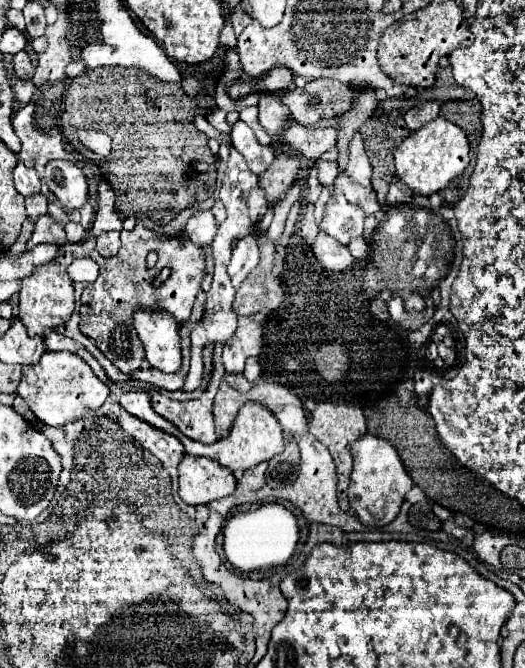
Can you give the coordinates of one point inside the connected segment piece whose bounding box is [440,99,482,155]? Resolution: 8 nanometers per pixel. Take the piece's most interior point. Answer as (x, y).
(466, 114)

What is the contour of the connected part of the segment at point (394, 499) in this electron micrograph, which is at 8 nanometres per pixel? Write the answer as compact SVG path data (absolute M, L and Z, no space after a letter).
M366 433L366 437L360 437L352 443L352 473L350 473L350 485L348 485L348 503L356 511L358 519L364 525L372 527L384 527L394 521L394 517L400 511L400 505L404 501L404 495L412 489L412 479L406 473L396 449L380 437L374 437Z

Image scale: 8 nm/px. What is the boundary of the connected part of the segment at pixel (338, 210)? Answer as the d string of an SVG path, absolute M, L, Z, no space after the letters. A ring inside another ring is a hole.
M334 189L330 201L326 203L326 209L324 209L322 229L346 245L350 239L356 239L362 235L364 217L366 215L364 215L362 207L350 205L346 201L344 193Z

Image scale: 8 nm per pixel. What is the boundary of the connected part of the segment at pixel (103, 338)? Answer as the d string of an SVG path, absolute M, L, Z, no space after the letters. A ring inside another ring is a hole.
M136 223L136 227L132 231L122 231L122 247L118 251L116 257L102 257L98 255L98 251L90 251L90 257L100 265L100 275L94 283L90 283L84 293L82 293L82 305L80 305L80 333L94 339L96 347L124 373L132 373L140 367L140 363L144 361L144 347L138 339L138 335L134 333L132 327L132 313L138 305L142 307L154 307L158 305L162 311L166 309L180 325L188 321L194 299L200 291L200 283L204 279L204 269L206 269L206 259L204 259L204 247L200 247L198 243L192 243L188 237L180 235L180 237L158 237L156 231L144 227L142 223ZM150 251L158 253L158 263L148 269L146 267L146 255Z

